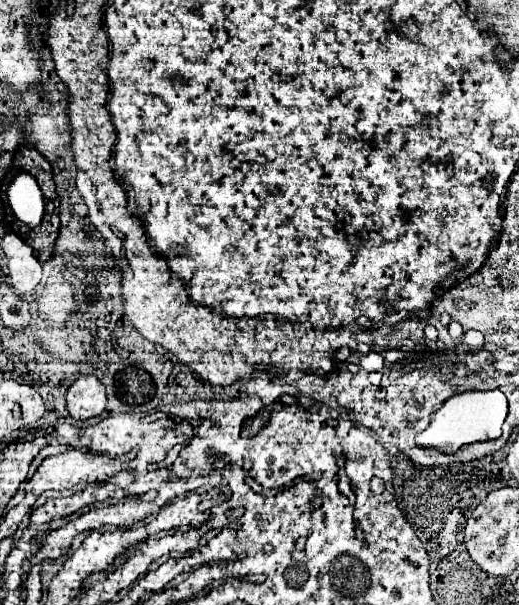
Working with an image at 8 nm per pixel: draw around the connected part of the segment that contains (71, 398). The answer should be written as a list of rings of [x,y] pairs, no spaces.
[[[93,375],[77,379],[67,391],[67,411],[77,421],[99,417],[105,411],[105,405],[105,385]]]

